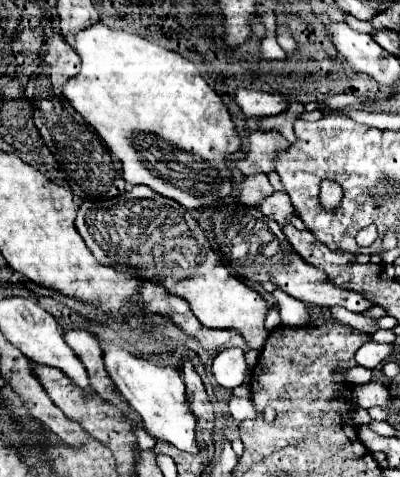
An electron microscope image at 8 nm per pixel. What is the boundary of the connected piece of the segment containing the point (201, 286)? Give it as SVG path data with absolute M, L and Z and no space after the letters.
M132 186L112 200L84 200L78 208L76 228L102 266L114 266L138 280L164 286L168 292L186 298L206 328L236 330L252 350L262 350L268 338L264 320L270 306L224 266L204 230L184 206L156 196L144 186Z

